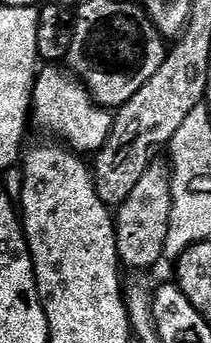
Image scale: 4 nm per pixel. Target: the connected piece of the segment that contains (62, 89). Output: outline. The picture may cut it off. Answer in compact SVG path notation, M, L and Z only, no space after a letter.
M46 65L34 77L32 123L75 153L97 153L112 133L114 115L107 108L101 107L90 96L90 90L65 66Z

